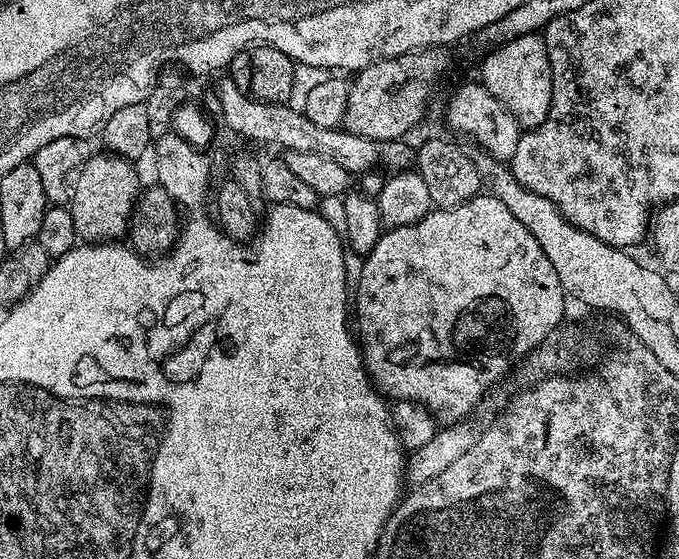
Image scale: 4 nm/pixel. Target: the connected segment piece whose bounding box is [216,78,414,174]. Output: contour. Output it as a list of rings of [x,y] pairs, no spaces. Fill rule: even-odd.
[[[224,78],[217,86],[216,100],[220,103],[220,116],[230,131],[237,132],[248,140],[257,140],[260,144],[277,144],[280,150],[306,150],[322,154],[322,158],[334,158],[334,162],[338,162],[338,166],[342,166],[342,170],[349,174],[364,172],[375,164],[385,168],[385,173],[395,174],[409,171],[414,164],[413,149],[408,149],[403,139],[367,140],[340,128],[314,126],[314,122],[310,122],[310,118],[306,118],[303,112],[290,110],[287,104],[263,104],[250,100],[231,78]]]

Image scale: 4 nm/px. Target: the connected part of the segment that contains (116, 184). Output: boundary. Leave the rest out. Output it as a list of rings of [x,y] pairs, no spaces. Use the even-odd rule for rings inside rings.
[[[107,150],[89,155],[78,186],[74,186],[74,198],[70,205],[74,218],[74,230],[84,242],[116,242],[127,237],[132,223],[132,211],[141,195],[140,180],[136,177],[137,165],[124,156]]]

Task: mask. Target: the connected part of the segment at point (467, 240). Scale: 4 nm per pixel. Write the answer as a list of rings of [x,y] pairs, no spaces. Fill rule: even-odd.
[[[481,194],[457,208],[433,207],[418,222],[410,226],[398,226],[381,231],[374,250],[363,257],[360,277],[354,280],[354,320],[360,323],[358,340],[364,354],[364,367],[368,370],[373,384],[385,397],[393,401],[412,400],[421,407],[429,410],[441,425],[459,424],[465,419],[467,412],[472,412],[480,404],[480,399],[492,388],[492,383],[515,362],[519,356],[531,357],[532,353],[553,335],[552,332],[560,324],[564,316],[564,300],[566,293],[562,282],[558,282],[558,274],[554,274],[554,266],[550,266],[550,258],[538,246],[534,234],[506,206],[500,199],[491,194]]]

